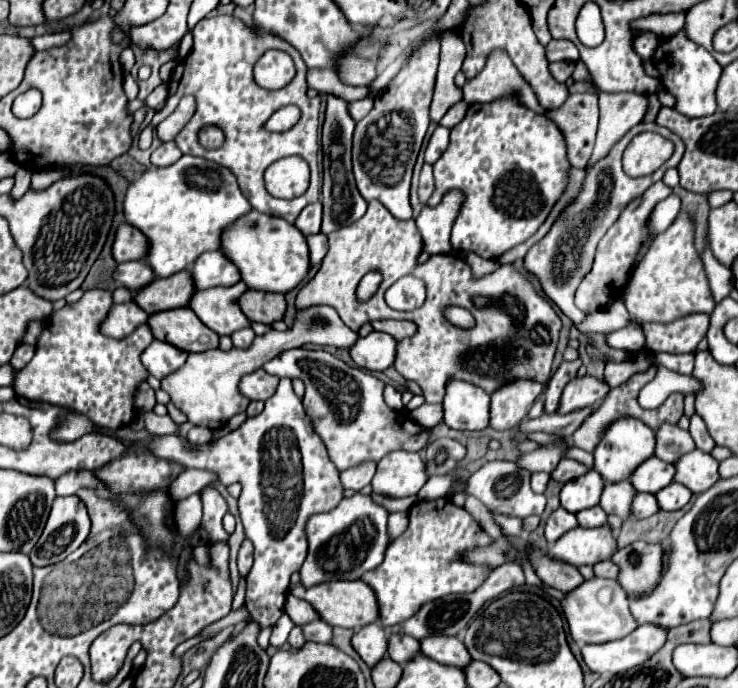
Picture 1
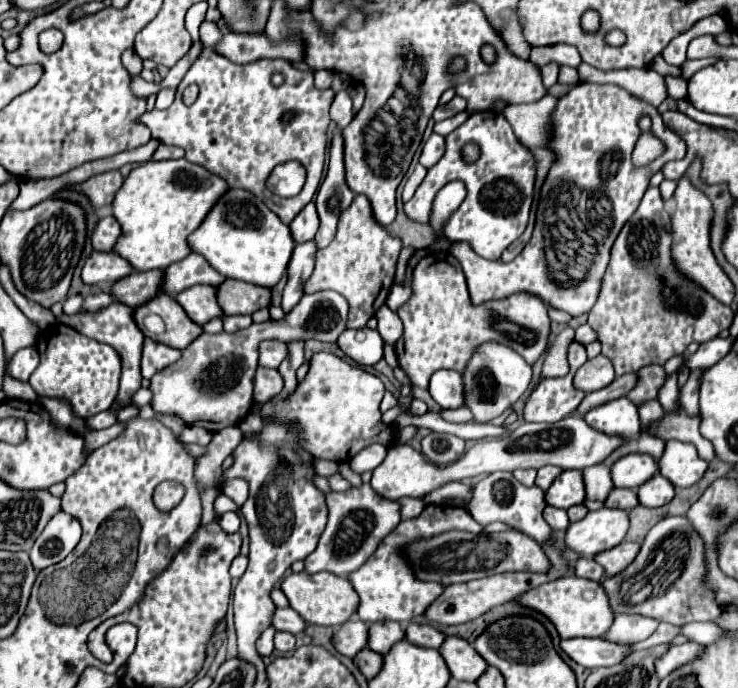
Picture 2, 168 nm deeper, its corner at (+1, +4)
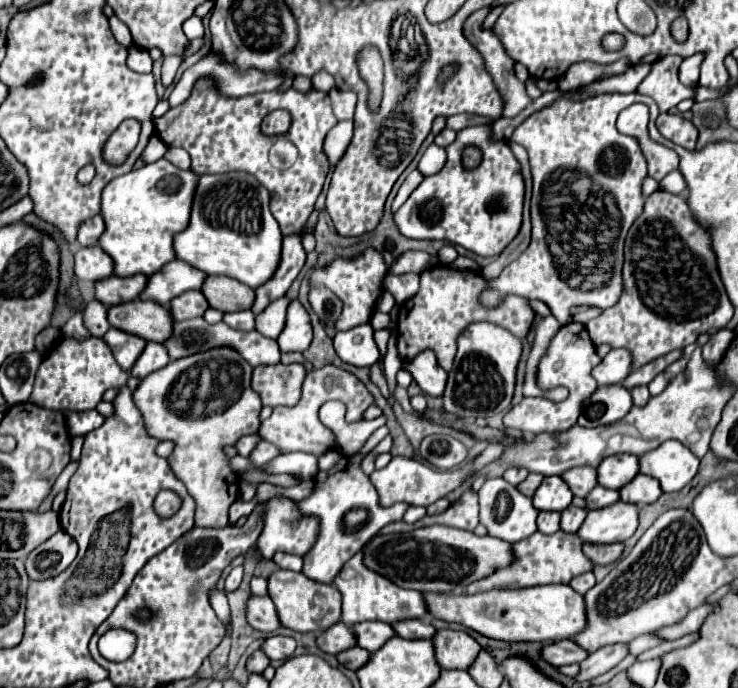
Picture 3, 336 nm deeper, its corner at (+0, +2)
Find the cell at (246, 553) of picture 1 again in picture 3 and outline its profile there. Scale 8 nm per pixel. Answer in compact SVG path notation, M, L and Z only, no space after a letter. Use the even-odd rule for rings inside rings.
M234 566L232 572L230 572L228 578L226 578L226 590L236 590L236 588L240 586L242 574L244 574L244 568L242 568L242 566Z

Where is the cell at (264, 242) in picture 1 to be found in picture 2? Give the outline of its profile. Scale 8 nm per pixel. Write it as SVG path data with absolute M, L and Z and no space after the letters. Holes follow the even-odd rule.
M229 188L213 204L197 232L187 238L187 244L191 252L205 256L205 260L209 260L209 264L225 278L265 288L273 288L281 280L295 248L289 226L285 226L261 198L251 196L251 192L243 188Z

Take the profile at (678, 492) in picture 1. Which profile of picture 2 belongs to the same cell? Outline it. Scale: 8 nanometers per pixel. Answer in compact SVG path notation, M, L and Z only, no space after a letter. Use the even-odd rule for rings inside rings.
M657 474L657 476L649 478L645 484L639 486L639 490L637 490L637 500L639 500L639 504L643 504L643 506L657 508L657 506L667 504L673 494L675 494L673 484L669 484L669 480L665 480L661 474Z

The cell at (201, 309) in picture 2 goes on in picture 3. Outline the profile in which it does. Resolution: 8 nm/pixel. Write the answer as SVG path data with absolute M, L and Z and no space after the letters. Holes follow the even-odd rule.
M188 290L174 298L170 302L170 312L174 320L190 320L190 318L200 318L208 310L206 298L200 294L200 290Z

